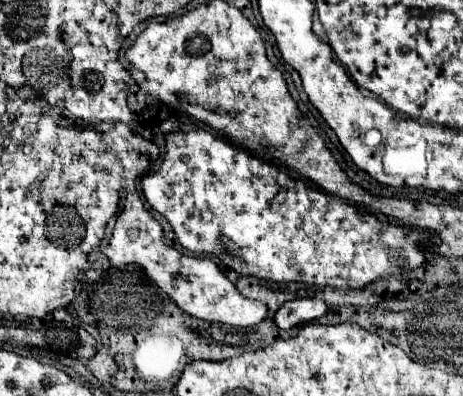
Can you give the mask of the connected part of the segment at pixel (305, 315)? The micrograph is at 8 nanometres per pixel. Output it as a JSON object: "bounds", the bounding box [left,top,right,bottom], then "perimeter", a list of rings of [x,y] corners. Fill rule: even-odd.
{"bounds":[274,298,328,330],"perimeter":[[[300,298],[300,300],[292,300],[286,302],[274,316],[276,326],[288,330],[306,322],[314,322],[318,318],[322,318],[324,314],[328,314],[328,304],[320,298]]]}

